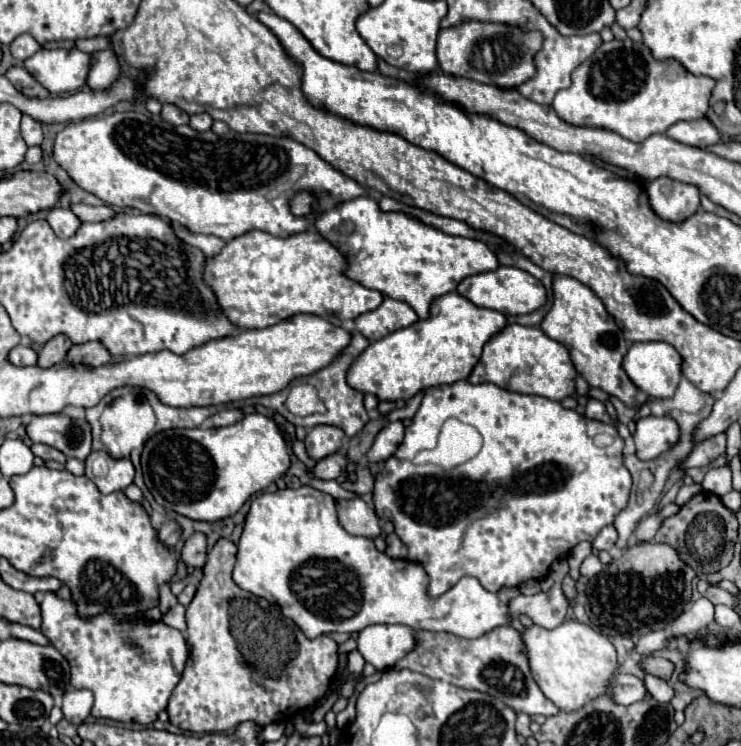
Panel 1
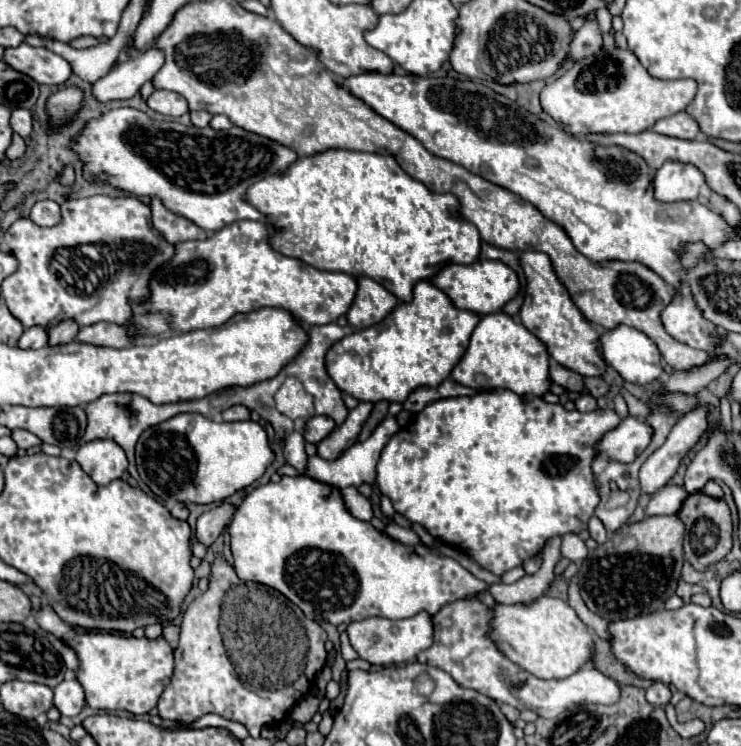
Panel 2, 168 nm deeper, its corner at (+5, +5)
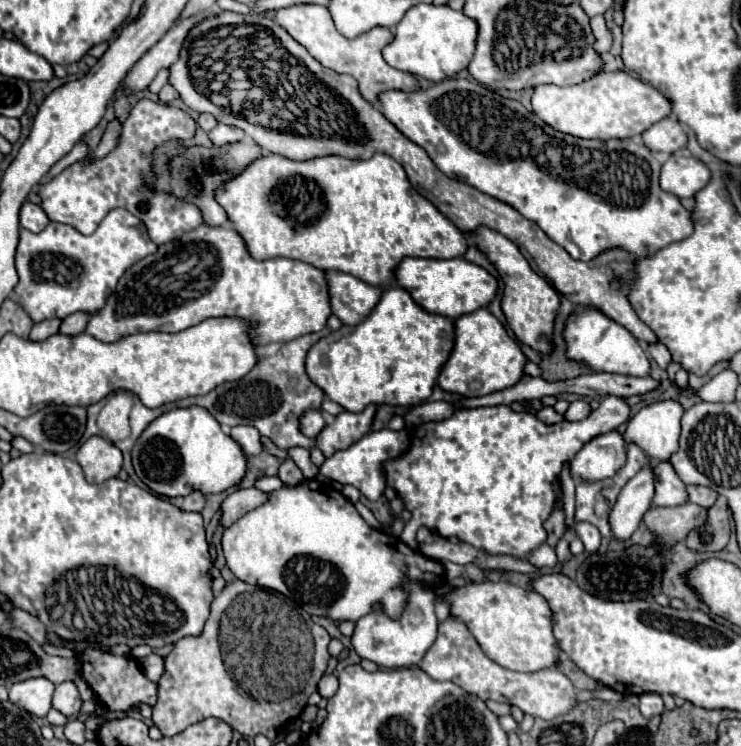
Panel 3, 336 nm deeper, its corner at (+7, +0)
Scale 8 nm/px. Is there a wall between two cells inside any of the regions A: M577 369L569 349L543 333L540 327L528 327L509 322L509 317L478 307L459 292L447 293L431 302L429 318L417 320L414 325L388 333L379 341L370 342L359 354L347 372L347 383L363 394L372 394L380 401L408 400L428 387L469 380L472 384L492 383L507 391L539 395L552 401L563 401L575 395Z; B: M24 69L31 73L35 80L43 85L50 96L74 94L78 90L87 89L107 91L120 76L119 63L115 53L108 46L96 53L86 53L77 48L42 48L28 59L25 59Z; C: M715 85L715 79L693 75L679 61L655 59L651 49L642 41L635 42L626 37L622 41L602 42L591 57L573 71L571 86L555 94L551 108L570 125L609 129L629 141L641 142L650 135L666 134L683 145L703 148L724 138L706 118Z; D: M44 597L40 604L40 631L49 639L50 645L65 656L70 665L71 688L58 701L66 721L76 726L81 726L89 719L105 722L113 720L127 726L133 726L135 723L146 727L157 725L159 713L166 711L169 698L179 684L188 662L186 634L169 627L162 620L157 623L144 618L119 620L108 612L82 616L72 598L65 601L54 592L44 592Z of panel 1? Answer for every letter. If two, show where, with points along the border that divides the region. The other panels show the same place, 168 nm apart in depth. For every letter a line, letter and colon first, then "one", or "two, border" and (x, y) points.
A: two, border (509, 323), (482, 347), (480, 356), (468, 375), (468, 379)
B: two, border (92, 54), (86, 77), (86, 86)
C: two, border (705, 117), (678, 120), (666, 133)
D: two, border (71, 687), (86, 688), (93, 695), (93, 703), (89, 713), (91, 718)

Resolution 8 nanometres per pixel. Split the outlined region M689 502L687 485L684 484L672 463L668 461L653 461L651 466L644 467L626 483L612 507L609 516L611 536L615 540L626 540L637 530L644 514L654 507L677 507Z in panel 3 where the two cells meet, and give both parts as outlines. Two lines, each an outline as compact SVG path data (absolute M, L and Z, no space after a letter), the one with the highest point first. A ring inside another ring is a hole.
M669 460L653 461L651 466L655 478L655 494L651 506L677 507L689 502L687 485L680 480Z
M647 466L620 491L609 516L611 536L615 540L626 540L637 530L644 514L650 509L655 494L655 478L652 466Z

